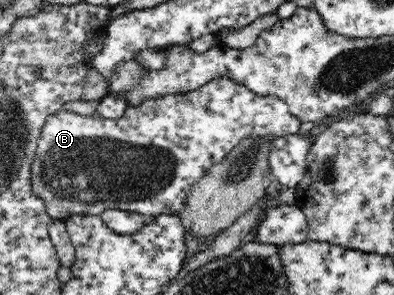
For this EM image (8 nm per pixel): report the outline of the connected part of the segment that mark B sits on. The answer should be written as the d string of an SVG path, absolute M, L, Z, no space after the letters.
M227 77L209 81L209 83L201 85L196 91L181 93L181 95L165 95L157 100L146 100L137 107L128 105L121 119L104 118L98 113L83 117L75 112L61 109L50 115L41 128L36 155L33 159L33 165L31 165L30 185L32 185L33 194L45 203L46 215L50 219L61 220L63 223L72 216L100 216L107 209L119 209L150 217L162 213L179 215L185 207L185 201L192 185L201 177L205 177L213 165L222 163L225 157L228 157L229 153L232 153L232 150L239 146L243 140L253 138L257 139L257 142L273 142L279 137L290 134L297 135L300 125L301 122L298 117L289 111L289 106L285 101L273 96L257 96L256 93L250 92L244 85L238 85Z

